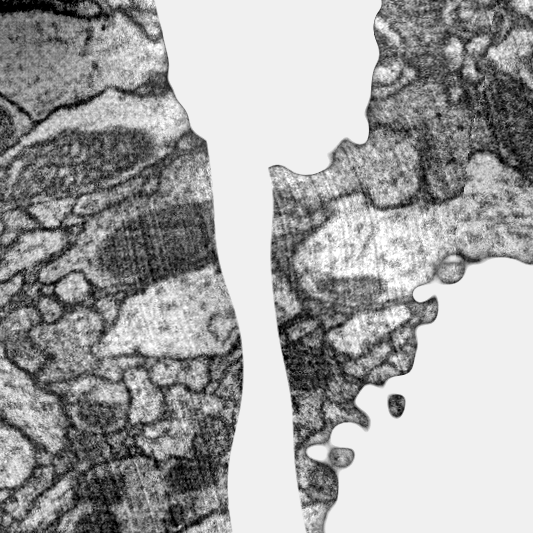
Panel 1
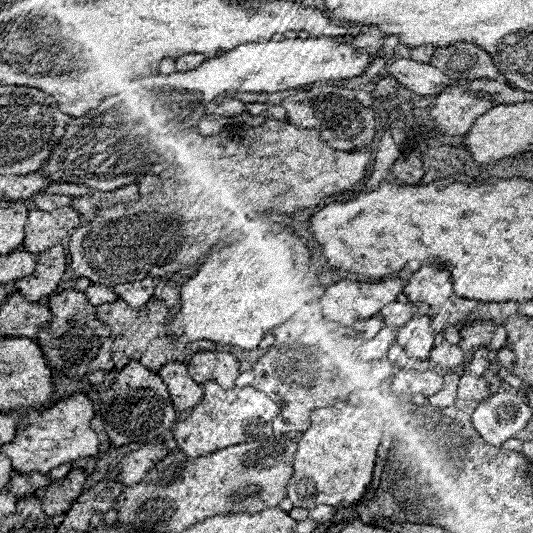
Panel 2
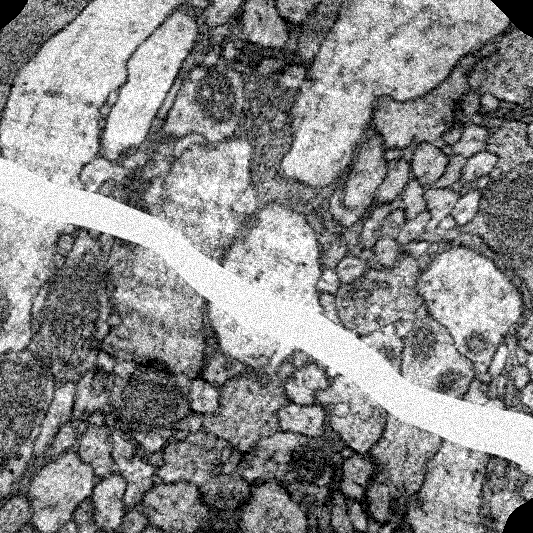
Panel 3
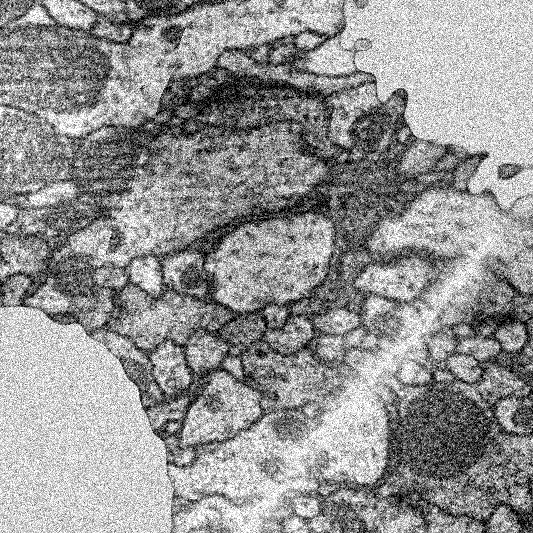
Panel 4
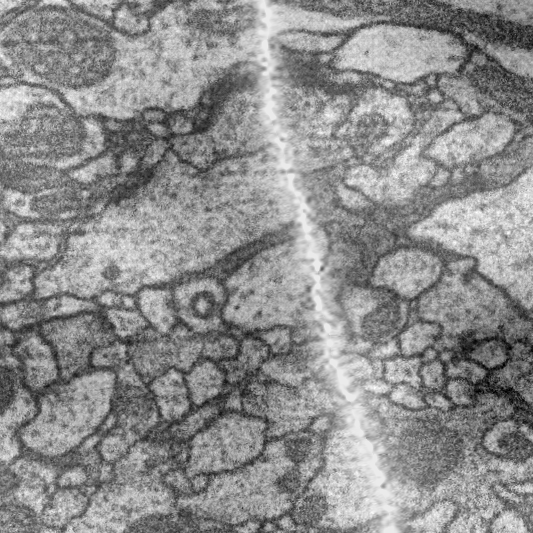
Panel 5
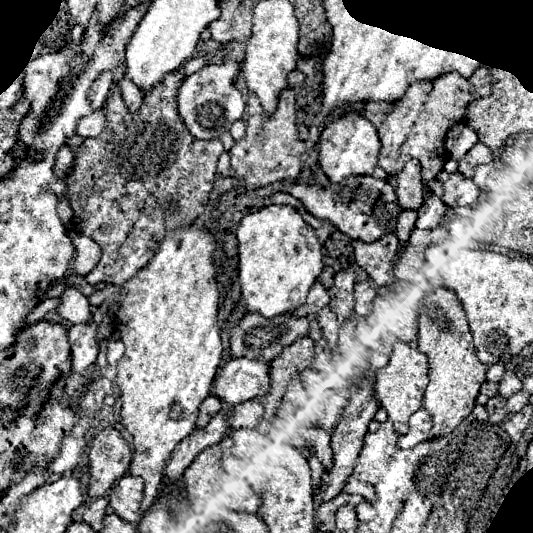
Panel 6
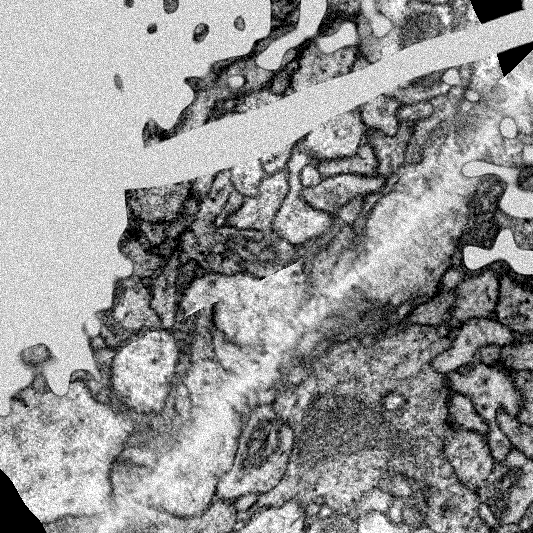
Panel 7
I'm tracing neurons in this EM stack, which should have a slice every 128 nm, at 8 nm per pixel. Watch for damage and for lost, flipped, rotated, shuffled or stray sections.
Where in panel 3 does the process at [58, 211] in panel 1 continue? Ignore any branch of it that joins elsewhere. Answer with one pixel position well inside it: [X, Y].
[63, 441]

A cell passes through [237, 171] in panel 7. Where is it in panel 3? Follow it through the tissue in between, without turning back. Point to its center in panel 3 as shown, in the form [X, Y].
[302, 388]

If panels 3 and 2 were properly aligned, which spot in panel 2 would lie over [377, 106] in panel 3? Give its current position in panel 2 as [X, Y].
[438, 264]

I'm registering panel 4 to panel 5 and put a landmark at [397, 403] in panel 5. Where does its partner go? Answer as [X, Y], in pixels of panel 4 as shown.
[411, 383]

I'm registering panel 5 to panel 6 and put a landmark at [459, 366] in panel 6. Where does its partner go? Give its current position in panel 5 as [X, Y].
[276, 492]

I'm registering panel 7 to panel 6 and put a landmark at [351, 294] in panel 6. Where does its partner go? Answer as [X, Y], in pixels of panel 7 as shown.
[175, 244]

